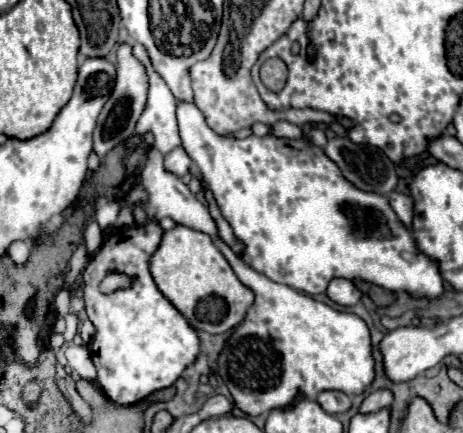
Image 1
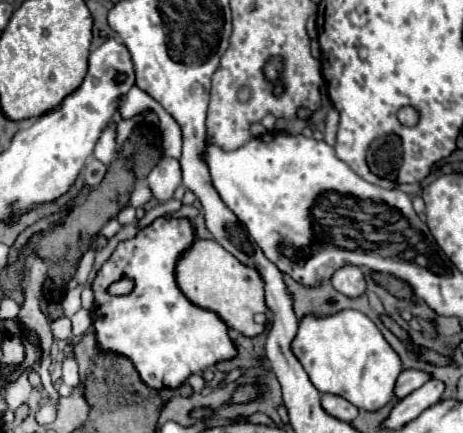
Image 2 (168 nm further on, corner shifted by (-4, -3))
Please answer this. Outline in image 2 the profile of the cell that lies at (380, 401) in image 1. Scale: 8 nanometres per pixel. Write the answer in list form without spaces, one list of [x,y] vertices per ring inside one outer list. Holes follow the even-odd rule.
[[[402,371],[402,373],[398,375],[396,387],[394,387],[396,399],[404,399],[406,395],[410,395],[410,393],[416,391],[418,387],[422,387],[428,379],[430,379],[430,375],[424,373],[424,371]]]

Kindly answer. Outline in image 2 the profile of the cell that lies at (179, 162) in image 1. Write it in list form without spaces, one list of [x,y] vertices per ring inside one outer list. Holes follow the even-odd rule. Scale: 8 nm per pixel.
[[[164,155],[156,167],[150,171],[150,175],[146,177],[148,187],[154,193],[154,199],[158,201],[168,201],[172,199],[174,191],[178,185],[182,185],[182,167],[180,161],[174,157]]]

